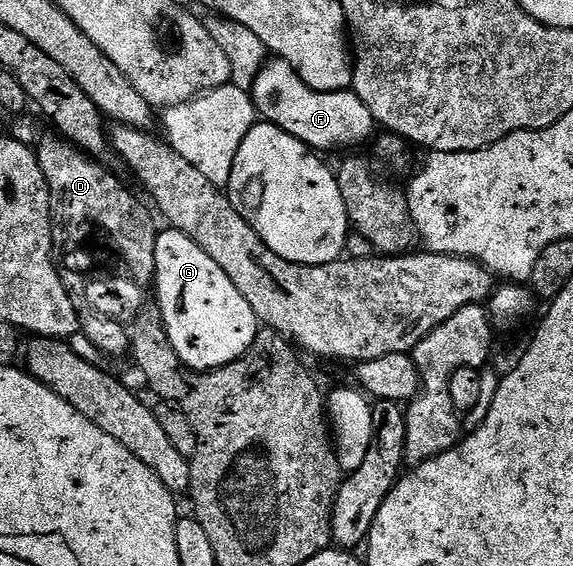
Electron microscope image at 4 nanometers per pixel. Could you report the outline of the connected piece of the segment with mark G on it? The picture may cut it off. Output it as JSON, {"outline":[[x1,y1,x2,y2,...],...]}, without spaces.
{"outline":[[167,227,160,232,155,252,153,289,159,292,157,304,169,343,187,368,196,371,220,369,243,357,255,342,261,322,255,318,253,307,233,287,233,279,183,233]]}

